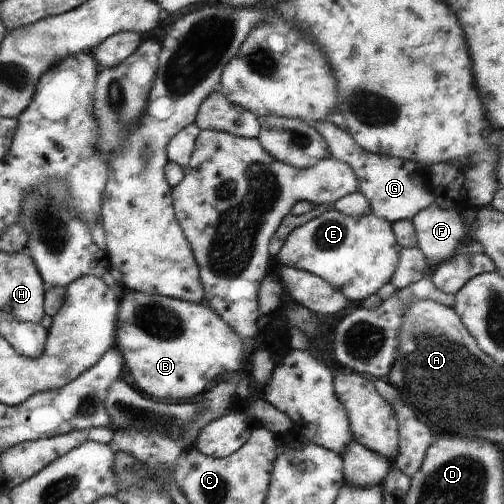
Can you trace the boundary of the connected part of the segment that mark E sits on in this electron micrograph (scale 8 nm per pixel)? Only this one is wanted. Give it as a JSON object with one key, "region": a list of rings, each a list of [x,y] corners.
{"region":[[[330,208],[292,230],[277,257],[282,266],[315,274],[352,301],[363,303],[384,285],[397,282],[402,250],[395,237],[394,224],[387,219],[374,214],[351,217]]]}

